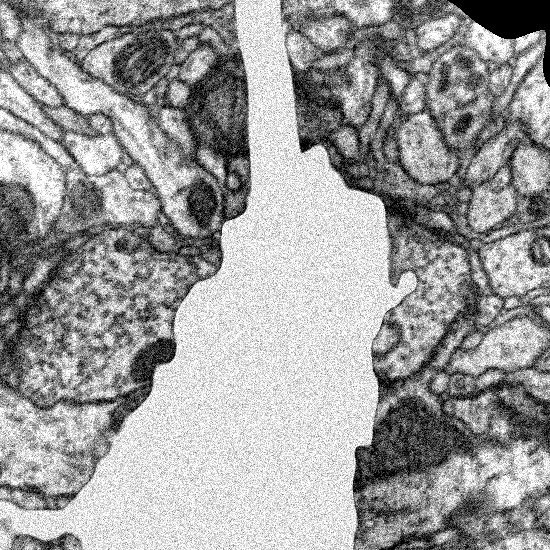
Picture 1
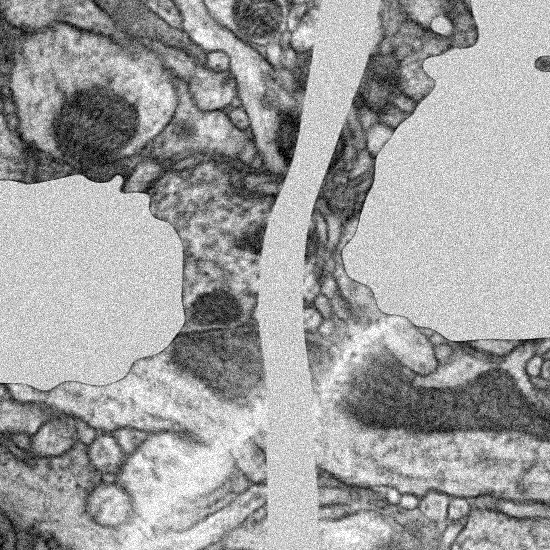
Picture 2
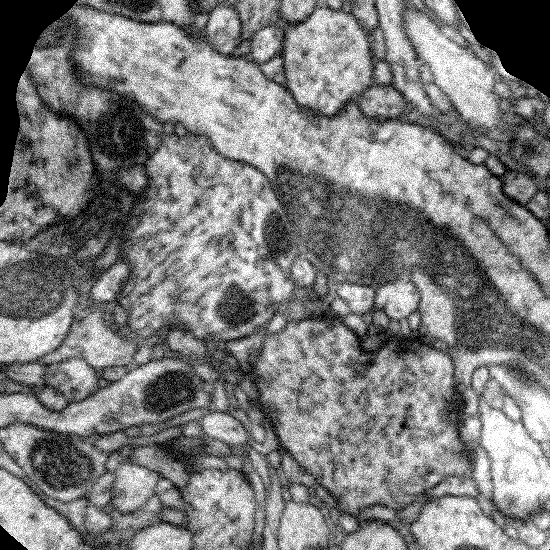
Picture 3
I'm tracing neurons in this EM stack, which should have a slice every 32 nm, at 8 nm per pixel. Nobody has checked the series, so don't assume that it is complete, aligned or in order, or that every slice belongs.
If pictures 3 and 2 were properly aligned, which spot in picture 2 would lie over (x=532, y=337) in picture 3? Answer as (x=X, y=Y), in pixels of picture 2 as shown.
(x=540, y=428)

